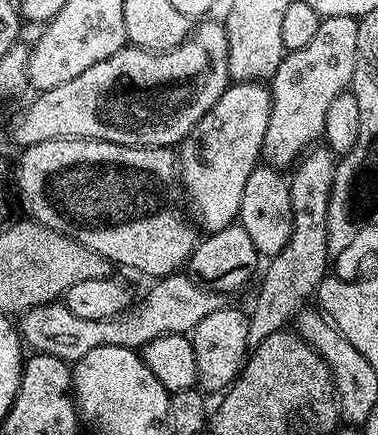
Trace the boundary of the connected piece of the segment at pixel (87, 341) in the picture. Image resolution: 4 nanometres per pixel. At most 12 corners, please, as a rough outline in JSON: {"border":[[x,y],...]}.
{"border":[[165,274],[125,314],[87,320],[55,300],[17,319],[31,351],[73,364],[193,335],[227,295]]}

